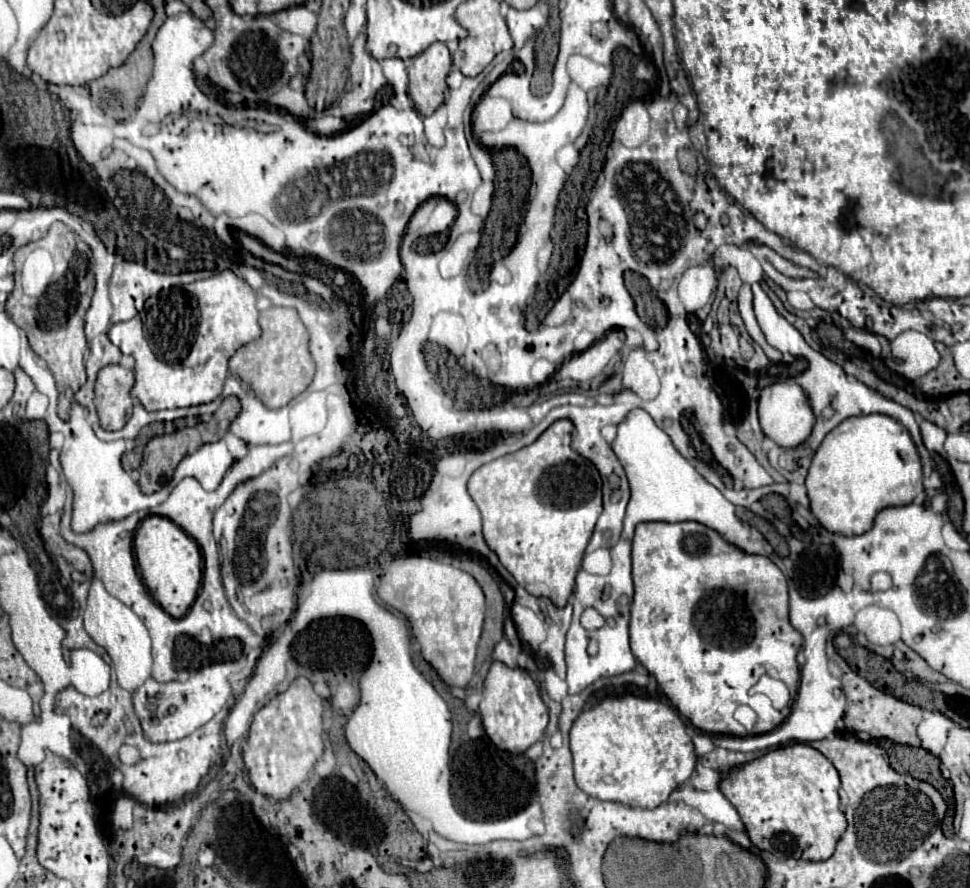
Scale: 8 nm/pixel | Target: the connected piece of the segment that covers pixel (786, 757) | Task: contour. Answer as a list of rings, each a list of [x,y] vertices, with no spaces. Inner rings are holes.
[[[789,744],[727,772],[719,790],[737,808],[749,840],[777,858],[827,860],[847,820],[839,810],[839,774],[835,766],[809,744]]]

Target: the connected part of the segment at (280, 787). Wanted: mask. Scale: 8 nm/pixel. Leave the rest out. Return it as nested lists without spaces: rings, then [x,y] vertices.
[[[297,678],[283,694],[277,694],[269,704],[265,704],[257,714],[255,720],[251,724],[251,732],[249,738],[243,746],[243,764],[249,772],[249,782],[251,786],[273,800],[285,800],[291,796],[291,792],[309,776],[313,764],[317,762],[317,758],[323,754],[323,704],[321,698],[315,694],[311,682],[307,678]]]

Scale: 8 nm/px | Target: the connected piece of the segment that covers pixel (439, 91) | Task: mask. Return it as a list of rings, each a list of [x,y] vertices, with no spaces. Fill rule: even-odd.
[[[443,42],[431,44],[423,54],[409,58],[409,96],[423,116],[431,116],[443,102],[445,76],[451,70],[451,54]]]

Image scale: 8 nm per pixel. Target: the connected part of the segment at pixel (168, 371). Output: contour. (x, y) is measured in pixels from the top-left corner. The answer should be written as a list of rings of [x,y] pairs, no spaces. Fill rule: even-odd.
[[[225,270],[221,274],[215,274],[213,278],[199,280],[181,288],[171,288],[149,298],[145,308],[145,322],[141,316],[135,316],[127,322],[113,324],[109,330],[111,342],[125,350],[125,354],[131,354],[135,358],[135,386],[131,390],[131,396],[137,398],[149,412],[199,406],[221,396],[225,378],[229,376],[229,358],[237,348],[259,338],[261,334],[257,324],[259,312],[255,300],[257,298],[253,288],[245,280],[237,278],[231,270]]]

